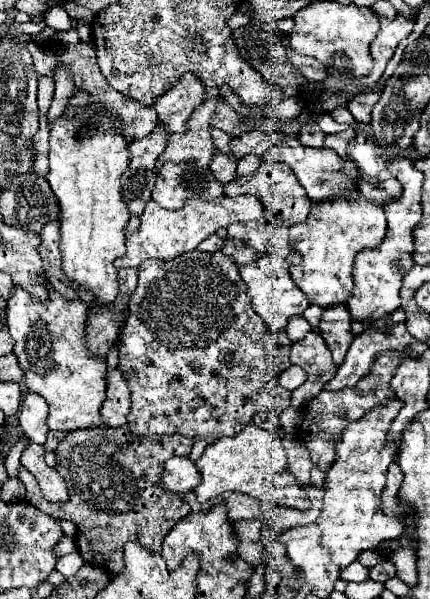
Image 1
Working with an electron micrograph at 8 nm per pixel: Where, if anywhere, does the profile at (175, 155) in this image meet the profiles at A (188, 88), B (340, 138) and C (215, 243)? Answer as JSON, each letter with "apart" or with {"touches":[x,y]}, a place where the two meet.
{"A":{"touches":[189,119]},"B":"apart","C":"apart"}

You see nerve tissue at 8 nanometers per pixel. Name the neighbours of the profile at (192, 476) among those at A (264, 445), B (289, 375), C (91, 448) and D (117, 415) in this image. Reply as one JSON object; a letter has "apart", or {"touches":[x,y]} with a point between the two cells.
{"A":{"touches":[200,476]},"B":"apart","C":{"touches":[162,474]},"D":"apart"}

